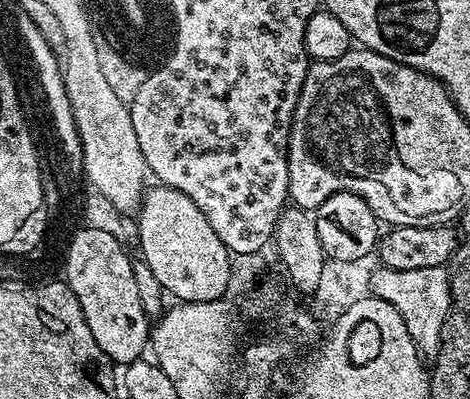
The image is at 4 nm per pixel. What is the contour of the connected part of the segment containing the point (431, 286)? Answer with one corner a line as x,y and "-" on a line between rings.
379,265
373,267
368,276
367,292
369,297
392,304
397,317
400,316
404,322
404,332
411,336
417,346
417,352
423,360
426,360
429,354
436,357
439,329
450,311
450,291
449,271
441,266
420,269
392,269

